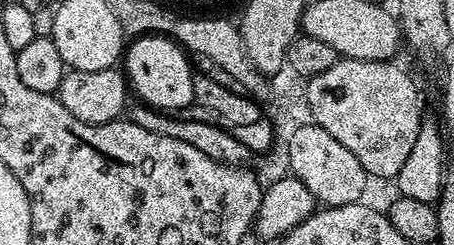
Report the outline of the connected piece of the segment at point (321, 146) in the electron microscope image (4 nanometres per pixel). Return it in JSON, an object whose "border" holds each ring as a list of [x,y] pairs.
{"border":[[[304,123],[291,129],[287,141],[290,176],[301,179],[301,183],[309,187],[320,206],[353,205],[364,200],[363,192],[369,182],[368,173],[361,167],[361,163],[357,163],[357,155],[341,147],[341,143],[337,143],[329,131],[314,123]]]}

